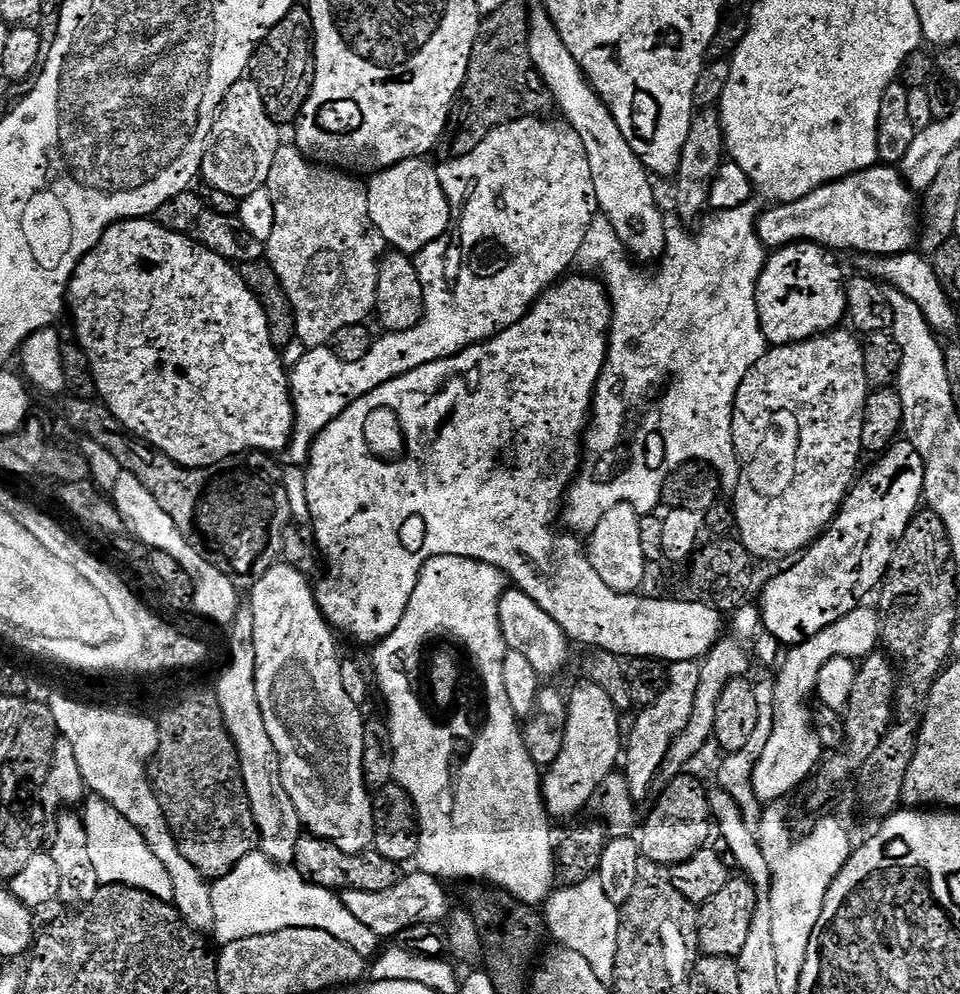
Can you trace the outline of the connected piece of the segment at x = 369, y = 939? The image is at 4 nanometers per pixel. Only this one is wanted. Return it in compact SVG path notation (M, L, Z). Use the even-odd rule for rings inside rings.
M262 851L251 852L238 862L234 870L221 876L212 884L211 902L213 903L215 922L212 934L220 940L221 945L240 941L242 938L258 937L260 934L277 933L284 929L318 929L331 934L338 941L350 945L365 960L373 959L380 950L381 939L351 914L344 905L343 899L331 889L311 884L294 866L276 865Z

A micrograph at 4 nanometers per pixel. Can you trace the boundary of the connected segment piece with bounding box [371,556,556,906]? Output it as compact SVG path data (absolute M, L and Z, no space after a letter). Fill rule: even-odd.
M435 556L433 560L427 560L414 586L414 594L406 606L406 614L402 614L402 622L398 622L396 629L371 649L372 664L376 667L380 692L389 704L386 723L392 735L392 774L395 783L406 788L412 795L420 822L420 845L416 851L415 867L441 882L483 882L485 885L501 888L503 892L508 892L515 900L524 904L540 906L554 891L554 839L552 840L552 828L548 825L548 810L544 806L542 772L526 750L521 721L517 719L513 707L510 706L509 695L506 694L503 660L509 652L509 646L504 640L498 618L500 598L505 591L504 573L480 560L457 556ZM441 631L453 633L458 638L459 647L468 651L467 659L476 675L480 676L488 695L487 711L483 717L487 727L483 728L483 735L474 742L476 751L472 760L468 760L468 768L464 768L458 795L450 808L443 799L432 800L431 794L428 793L433 792L440 798L447 797L448 794L448 755L444 752L448 748L446 733L432 732L433 713L424 712L424 704L416 693L416 671L420 668L422 638L430 634L439 637ZM428 748L432 748L433 754L436 755L436 764L430 765L429 768L424 761L428 756Z

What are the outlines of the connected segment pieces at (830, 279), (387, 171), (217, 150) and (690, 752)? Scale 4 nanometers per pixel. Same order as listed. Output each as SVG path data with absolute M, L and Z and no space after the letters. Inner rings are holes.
M811 242L788 244L775 249L765 259L764 269L756 283L756 309L760 319L760 329L769 345L797 344L799 340L811 340L814 336L823 336L841 327L840 319L845 319L848 310L848 289L846 275L840 269L829 249Z
M424 158L415 160L404 160L401 164L396 164L393 168L385 168L371 177L372 181L367 181L368 209L370 218L374 226L384 235L385 241L395 251L405 254L415 254L421 252L430 242L442 238L447 234L448 229L454 223L452 207L448 204L446 194L440 185L440 173L435 167L428 165L429 161Z
M251 78L234 82L234 86L226 90L226 98L216 111L208 145L204 147L204 157L200 163L203 183L239 198L265 187L270 166L274 163L274 154L282 143L280 132L270 114L266 114L266 106L256 83Z
M749 602L742 605L731 613L732 634L723 635L712 647L708 655L701 661L699 670L699 680L697 693L694 696L694 711L690 714L690 720L686 724L686 730L676 736L675 742L668 751L668 756L664 759L662 776L665 781L673 780L681 775L684 768L691 762L692 756L698 755L711 741L716 729L718 699L722 696L722 691L732 679L741 679L748 674L750 668L750 642L761 633L763 620L760 617L759 605Z

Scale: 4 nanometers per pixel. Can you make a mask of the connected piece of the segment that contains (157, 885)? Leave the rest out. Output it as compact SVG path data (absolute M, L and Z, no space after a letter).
M85 799L82 805L82 817L89 839L90 860L94 862L95 873L101 885L125 884L131 888L140 888L159 900L171 901L174 886L170 874L162 866L142 834L105 800Z

